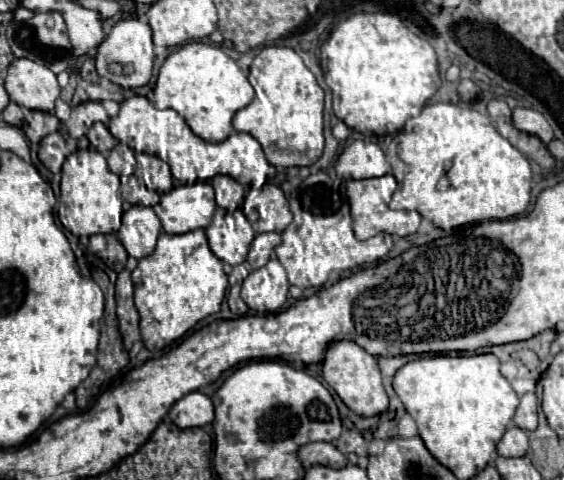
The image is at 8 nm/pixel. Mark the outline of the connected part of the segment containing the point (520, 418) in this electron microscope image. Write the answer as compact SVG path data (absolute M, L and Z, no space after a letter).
M526 393L522 399L520 399L520 405L518 405L518 411L514 415L514 425L524 429L524 431L534 431L538 427L538 399L534 393Z

